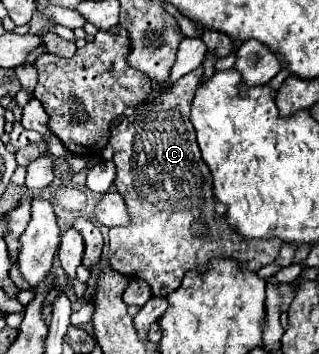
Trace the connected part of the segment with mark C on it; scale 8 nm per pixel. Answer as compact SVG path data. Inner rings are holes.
M203 66L181 76L167 92L161 92L157 100L145 102L135 108L133 116L127 116L119 122L119 126L111 128L109 144L115 150L113 162L117 166L115 186L117 192L125 198L131 224L125 228L109 230L109 262L113 270L129 276L143 278L149 282L153 296L167 296L179 288L185 272L207 264L211 258L235 258L247 270L257 272L265 264L275 262L279 256L281 240L279 238L255 238L245 240L233 226L225 222L223 216L215 212L215 194L213 194L213 178L199 154L199 146L195 140L195 128L189 122L189 110L195 96L195 90L203 78Z

